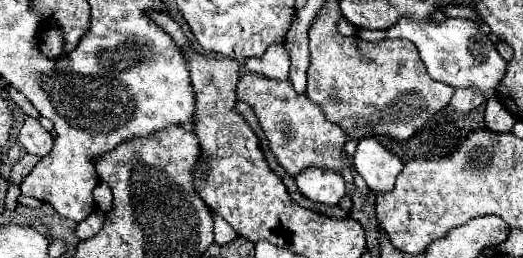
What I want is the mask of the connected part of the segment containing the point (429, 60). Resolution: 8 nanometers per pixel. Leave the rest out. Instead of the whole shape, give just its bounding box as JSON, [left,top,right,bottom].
[358,18,506,98]

